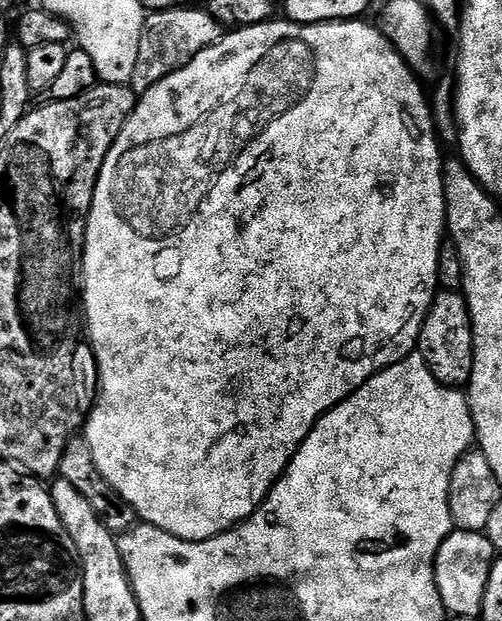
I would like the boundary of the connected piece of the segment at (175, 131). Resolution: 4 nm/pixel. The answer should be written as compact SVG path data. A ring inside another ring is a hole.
M285 18L278 19L264 24L254 24L251 28L238 28L231 31L234 32L231 36L230 33L223 35L221 42L196 54L196 58L192 58L188 66L176 70L160 83L153 84L140 97L100 170L94 201L90 207L90 217L86 219L86 246L80 261L80 300L84 305L84 324L88 329L88 336L90 332L89 343L97 350L98 356L102 356L102 369L100 369L98 395L89 416L86 417L84 439L92 450L92 458L100 474L104 474L106 481L120 493L124 502L132 505L134 515L139 521L156 526L181 540L192 542L200 542L218 536L222 532L229 532L243 520L248 520L250 515L265 502L266 495L281 478L284 469L290 465L290 459L297 454L304 438L308 438L314 423L328 410L335 408L341 400L351 396L360 386L364 386L368 378L383 372L390 364L399 364L417 349L422 323L440 288L438 255L444 233L447 231L446 199L442 181L444 155L442 156L441 150L438 149L440 137L434 127L432 104L427 93L425 96L421 86L418 85L419 77L406 65L404 58L392 47L381 31L375 25L373 28L370 24L362 24L366 22L361 19L339 20L333 24L291 24Z

